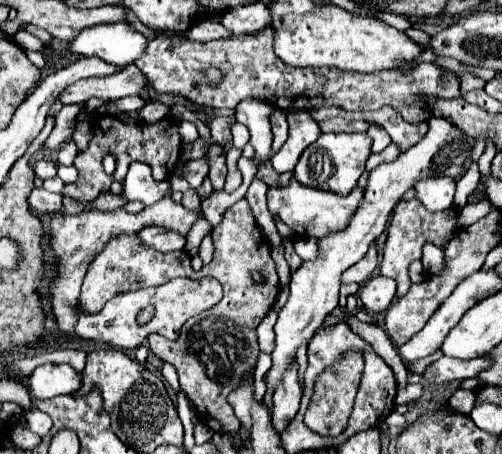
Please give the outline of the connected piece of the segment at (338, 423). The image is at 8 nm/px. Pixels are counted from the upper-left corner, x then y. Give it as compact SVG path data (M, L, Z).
M349 351L347 357L339 363L335 363L331 369L327 369L315 383L315 389L311 398L311 409L307 409L305 425L321 435L339 435L347 427L347 419L351 415L353 399L357 393L357 385L363 371L363 357L357 351Z

